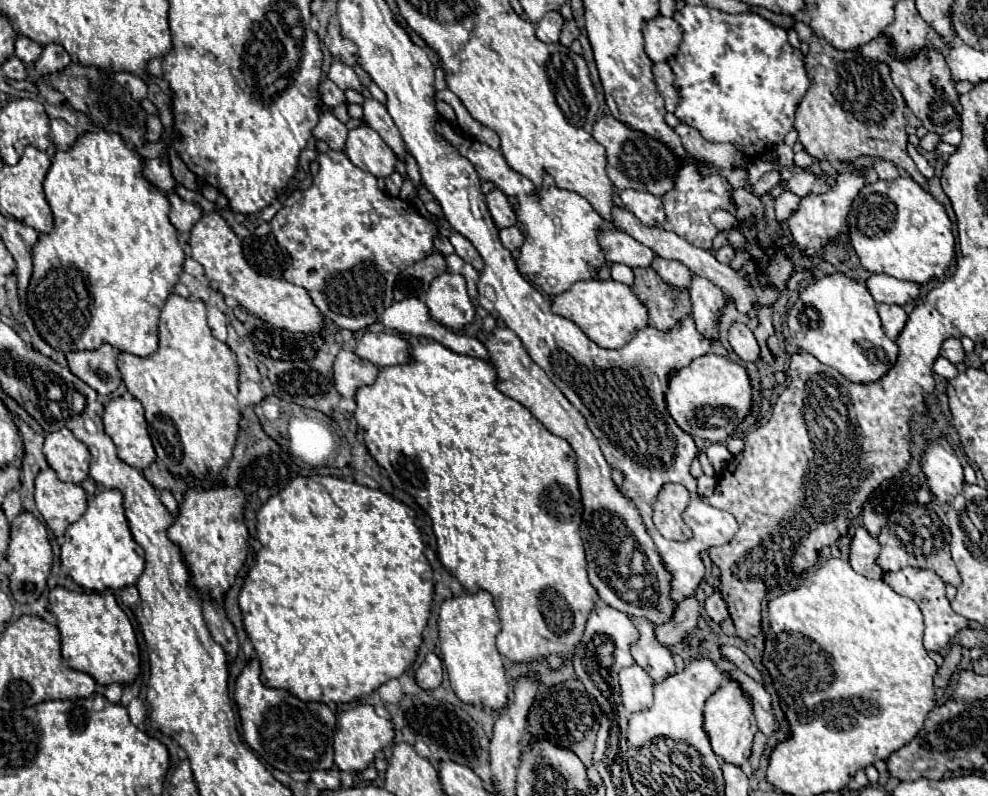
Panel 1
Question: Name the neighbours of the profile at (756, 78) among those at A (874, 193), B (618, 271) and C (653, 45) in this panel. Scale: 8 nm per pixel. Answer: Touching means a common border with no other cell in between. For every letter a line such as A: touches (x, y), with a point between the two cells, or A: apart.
A: apart
B: apart
C: touches (681, 37)

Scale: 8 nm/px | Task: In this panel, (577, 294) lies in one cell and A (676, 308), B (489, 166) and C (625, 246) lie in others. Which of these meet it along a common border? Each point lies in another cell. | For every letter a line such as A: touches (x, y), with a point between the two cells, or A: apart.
A: touches (643, 302)
B: touches (573, 284)
C: apart

